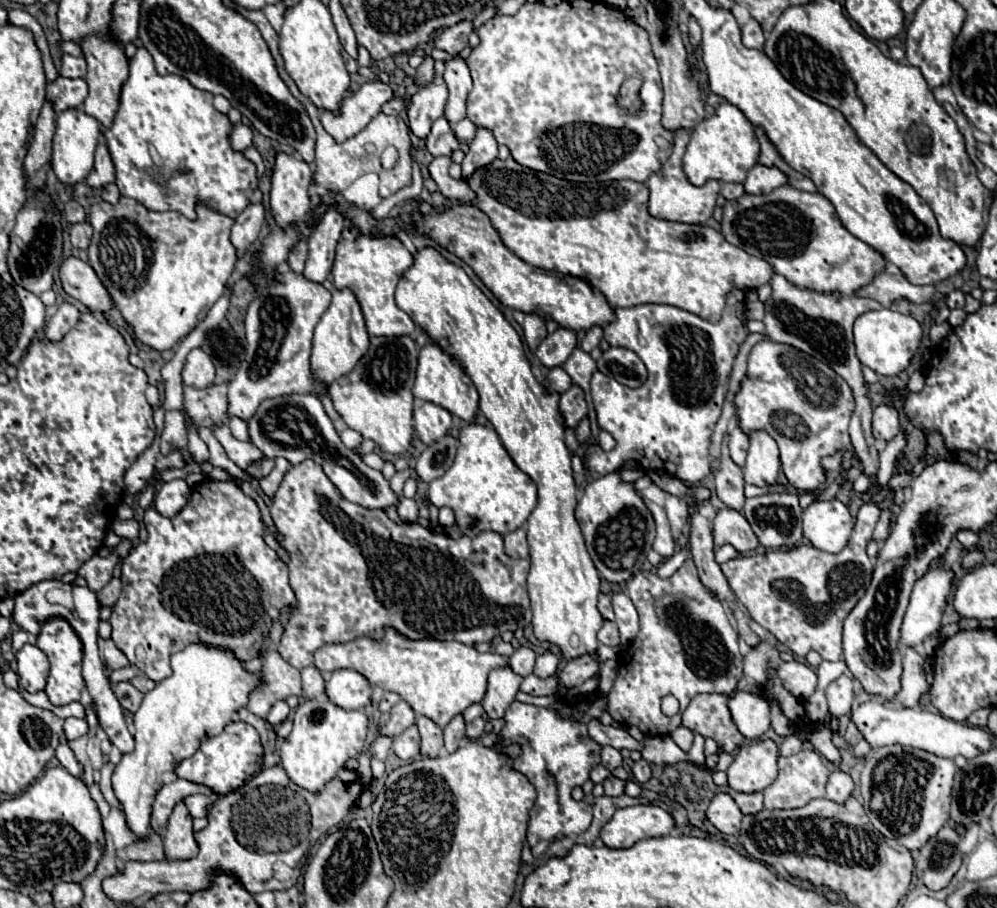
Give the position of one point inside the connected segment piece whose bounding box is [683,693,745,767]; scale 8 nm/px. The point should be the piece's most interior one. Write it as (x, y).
(708, 715)

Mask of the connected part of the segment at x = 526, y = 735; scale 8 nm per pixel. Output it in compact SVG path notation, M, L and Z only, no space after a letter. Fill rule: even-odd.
M603 693L587 695L581 699L587 703L581 719L561 717L559 711L537 707L529 703L513 701L505 713L505 727L501 729L503 741L519 743L523 753L513 759L517 771L521 771L537 789L535 805L529 811L529 831L527 841L531 847L537 841L551 841L553 835L573 835L583 833L591 825L591 805L587 801L575 801L571 797L573 787L581 787L595 765L601 761L601 745L595 743L587 733L587 721L599 719L607 709L607 697ZM579 823L579 825L577 825Z

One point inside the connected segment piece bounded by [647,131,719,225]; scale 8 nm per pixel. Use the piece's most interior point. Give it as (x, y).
(673, 198)

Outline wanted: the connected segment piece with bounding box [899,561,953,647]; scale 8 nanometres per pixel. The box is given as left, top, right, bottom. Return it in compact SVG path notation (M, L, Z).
M935 561L931 565L929 573L915 583L907 613L903 617L899 647L915 647L915 645L923 643L929 635L933 635L933 633L937 633L941 629L941 617L943 617L947 595L951 591L951 581L953 581L953 573L943 567L943 561Z

